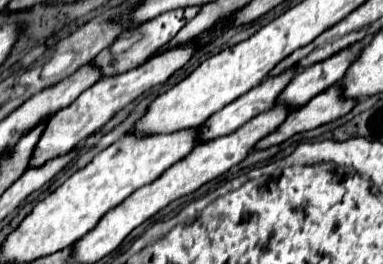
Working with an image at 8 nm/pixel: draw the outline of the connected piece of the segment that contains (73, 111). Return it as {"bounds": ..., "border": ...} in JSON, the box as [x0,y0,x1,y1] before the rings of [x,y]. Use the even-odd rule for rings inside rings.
{"bounds":[29,41,197,167],"border":[[[189,41],[181,47],[169,49],[165,53],[153,55],[149,61],[145,61],[145,65],[131,69],[129,73],[121,73],[117,77],[101,77],[101,81],[97,81],[95,85],[91,85],[87,91],[83,91],[69,107],[57,111],[51,115],[39,143],[33,149],[33,155],[29,159],[29,167],[41,167],[47,161],[61,157],[65,153],[69,153],[71,149],[75,149],[75,145],[83,139],[87,139],[91,133],[95,133],[99,127],[103,127],[119,109],[123,109],[127,103],[135,101],[141,93],[149,91],[155,85],[165,83],[179,67],[183,67],[191,55],[197,51],[197,47]]]}

